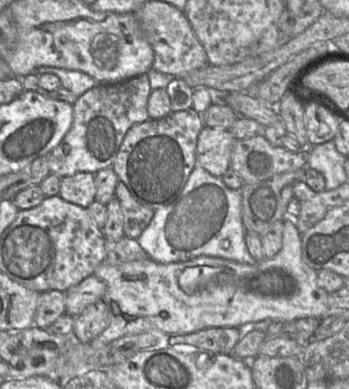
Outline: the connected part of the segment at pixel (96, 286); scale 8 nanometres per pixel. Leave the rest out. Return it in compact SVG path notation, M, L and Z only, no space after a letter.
M94 274L65 291L66 314L77 316L90 304L102 300L106 292L105 283Z

